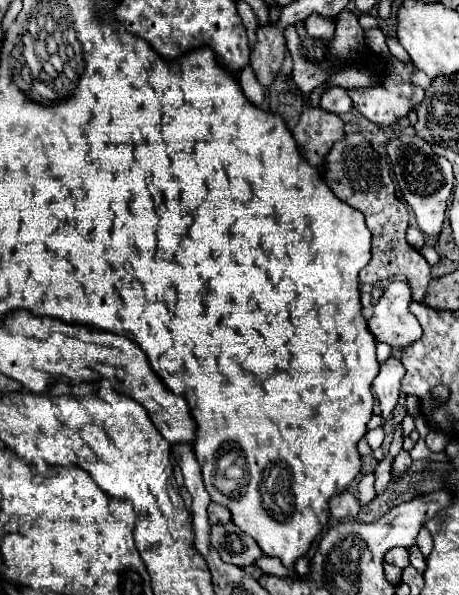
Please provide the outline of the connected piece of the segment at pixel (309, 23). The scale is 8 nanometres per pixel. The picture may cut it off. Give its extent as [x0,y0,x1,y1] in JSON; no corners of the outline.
[304,16,336,58]

